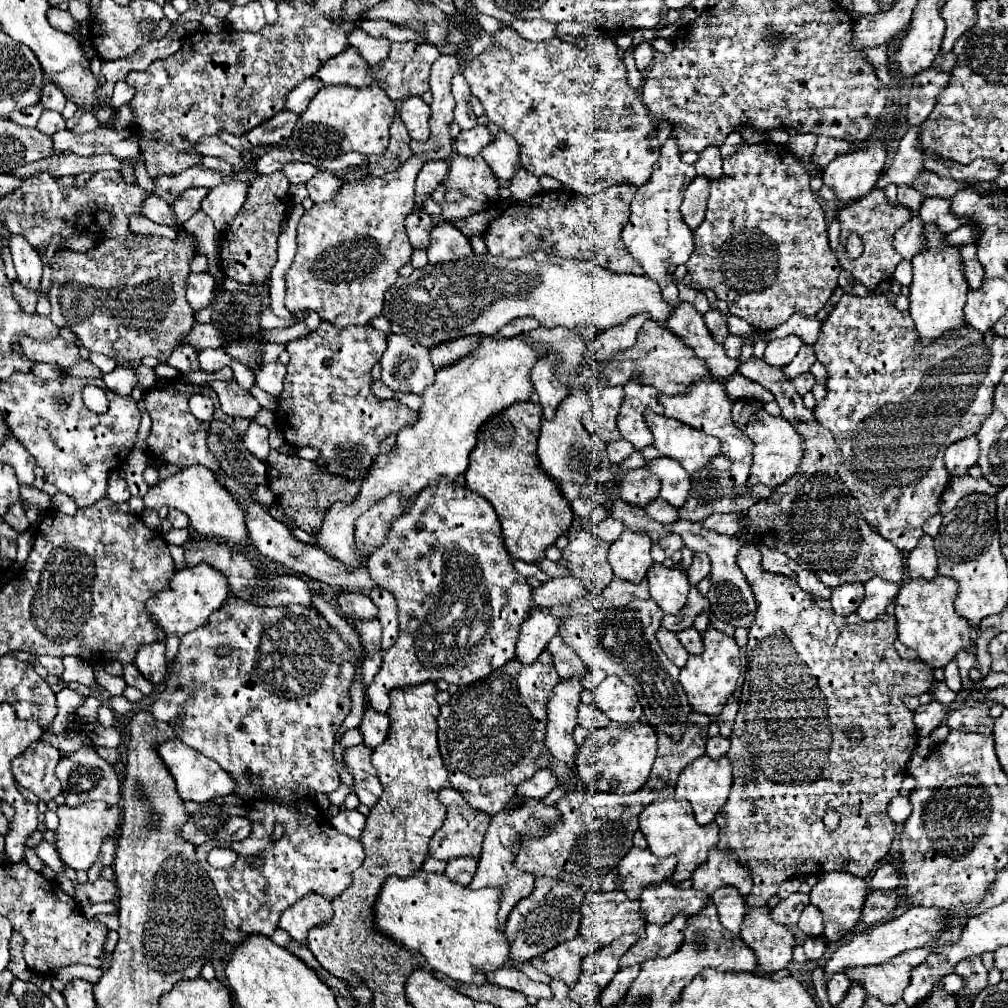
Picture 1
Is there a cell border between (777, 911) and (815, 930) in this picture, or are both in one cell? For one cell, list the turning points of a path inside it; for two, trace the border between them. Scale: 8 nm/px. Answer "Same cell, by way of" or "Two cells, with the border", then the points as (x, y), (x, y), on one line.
Two cells, with the border (796, 928), (800, 914), (802, 914), (804, 908), (807, 908), (811, 903)

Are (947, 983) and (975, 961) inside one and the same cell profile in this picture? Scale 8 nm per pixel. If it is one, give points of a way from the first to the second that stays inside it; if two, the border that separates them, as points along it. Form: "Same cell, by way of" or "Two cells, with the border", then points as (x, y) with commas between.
Two cells, with the border (953, 973), (957, 974), (959, 977), (965, 978), (965, 987), (961, 989), (960, 994)

